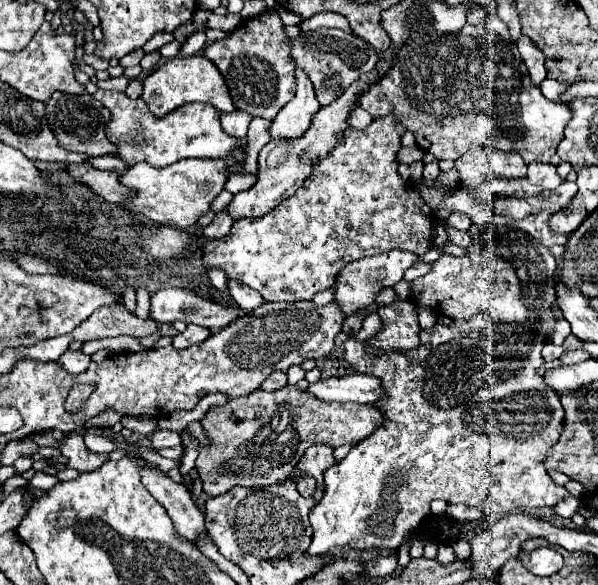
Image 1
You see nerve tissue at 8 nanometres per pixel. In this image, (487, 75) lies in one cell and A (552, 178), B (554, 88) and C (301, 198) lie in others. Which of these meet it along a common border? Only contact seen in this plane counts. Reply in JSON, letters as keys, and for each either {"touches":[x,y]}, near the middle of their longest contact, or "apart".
{"A":{"touches":[537,161]},"B":{"touches":[546,97]},"C":{"touches":[395,117]}}

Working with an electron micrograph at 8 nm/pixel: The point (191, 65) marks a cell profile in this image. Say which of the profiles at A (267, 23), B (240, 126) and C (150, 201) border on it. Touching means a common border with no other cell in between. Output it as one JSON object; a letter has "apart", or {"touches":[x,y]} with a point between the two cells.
{"A":{"touches":[222,78]},"B":{"touches":[228,112]},"C":"apart"}

